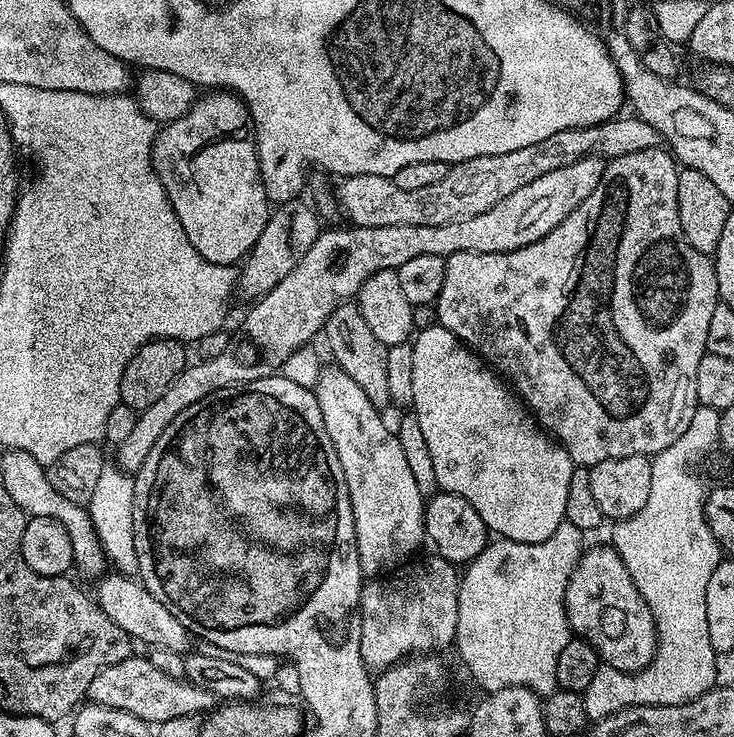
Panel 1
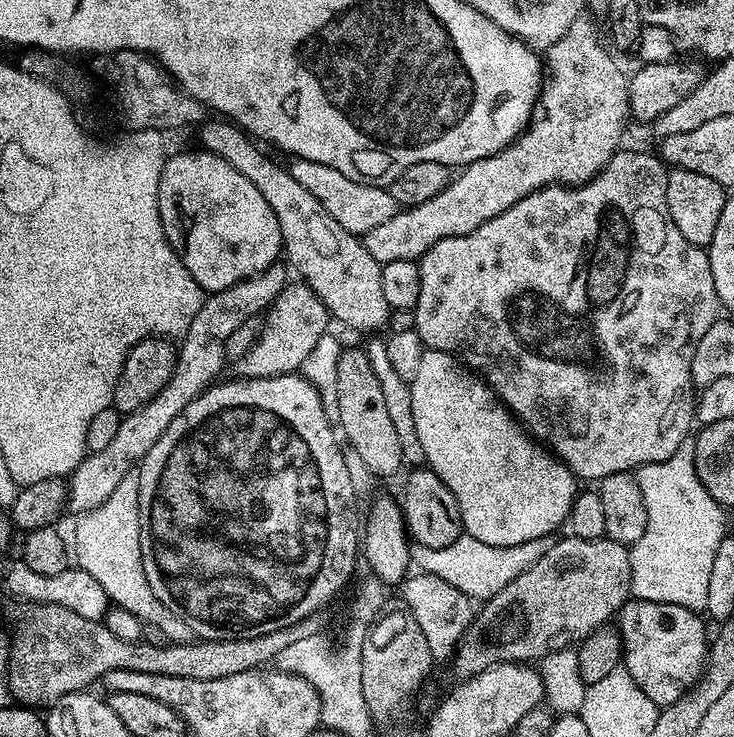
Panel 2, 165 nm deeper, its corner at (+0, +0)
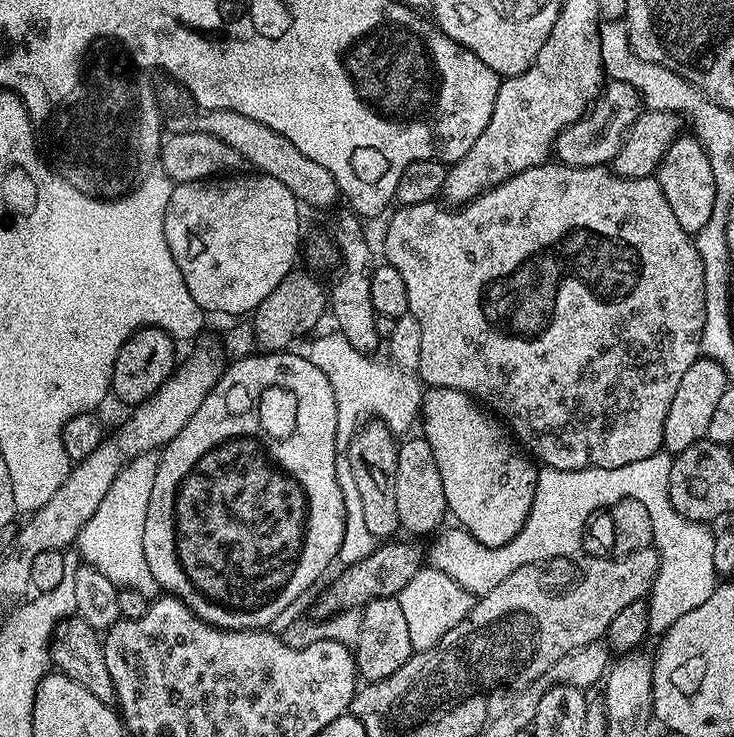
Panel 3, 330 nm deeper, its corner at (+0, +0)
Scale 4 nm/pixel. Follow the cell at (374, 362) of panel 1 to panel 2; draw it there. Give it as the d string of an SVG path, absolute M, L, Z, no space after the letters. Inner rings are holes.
M345 347L340 353L338 362L338 390L336 391L336 401L338 402L338 428L343 439L354 450L358 450L358 455L362 457L362 462L371 470L373 477L392 476L404 464L402 445L398 443L398 434L394 430L394 425L389 417L388 408L377 376L373 367L370 366L370 358L363 347Z

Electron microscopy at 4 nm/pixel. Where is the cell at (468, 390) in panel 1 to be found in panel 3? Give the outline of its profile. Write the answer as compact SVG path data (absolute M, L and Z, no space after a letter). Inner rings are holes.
M428 388L423 393L422 428L423 424L422 435L434 450L434 460L438 462L438 470L442 474L442 490L446 494L448 511L453 517L456 515L455 523L472 533L478 542L491 548L503 548L509 544L524 529L532 509L537 465L491 411L485 410L468 393L457 388Z

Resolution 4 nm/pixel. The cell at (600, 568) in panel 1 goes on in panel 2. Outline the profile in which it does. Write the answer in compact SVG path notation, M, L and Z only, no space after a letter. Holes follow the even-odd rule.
M629 598L618 613L620 637L624 643L624 659L622 667L634 678L634 682L658 706L678 702L682 694L689 692L696 685L700 675L704 673L704 659L708 657L709 629L704 629L705 617L692 612L686 606L677 604L659 604L649 600Z

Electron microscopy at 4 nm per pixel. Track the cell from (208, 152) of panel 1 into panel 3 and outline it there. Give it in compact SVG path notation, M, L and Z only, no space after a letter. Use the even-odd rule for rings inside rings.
M240 175L176 184L166 206L164 229L170 254L174 254L178 270L182 270L186 290L190 290L194 302L198 302L198 306L208 314L225 312L228 316L240 316L243 312L255 313L263 299L294 271L297 267L296 256L298 260L302 252L302 205L296 195L286 190L286 186L282 186L282 182L273 176Z

